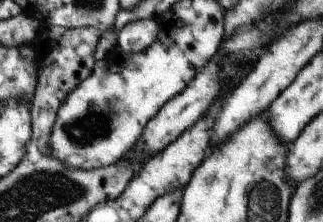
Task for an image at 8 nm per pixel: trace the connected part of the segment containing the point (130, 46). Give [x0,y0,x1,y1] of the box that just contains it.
[118,19,159,54]

